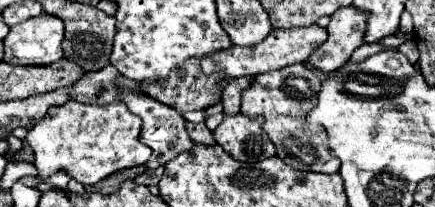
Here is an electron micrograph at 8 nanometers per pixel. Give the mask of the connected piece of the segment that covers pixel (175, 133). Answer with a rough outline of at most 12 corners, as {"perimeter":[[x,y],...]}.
{"perimeter":[[136,91],[122,101],[142,119],[148,169],[192,149],[176,109]]}

